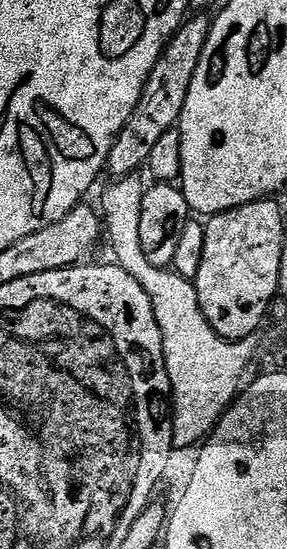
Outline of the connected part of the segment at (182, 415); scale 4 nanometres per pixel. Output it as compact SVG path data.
M134 174L109 182L113 184L102 190L99 208L103 213L107 240L109 236L113 243L112 259L123 270L127 270L127 274L131 274L135 282L143 286L143 290L147 290L147 298L151 298L159 330L163 334L167 374L173 387L174 449L196 449L216 428L218 420L229 411L230 404L242 391L241 379L257 352L256 339L225 340L215 334L207 318L203 318L196 283L181 277L177 271L155 266L148 260L147 254L143 254L143 242L139 242L139 218L143 218L141 203L147 184L141 178Z

